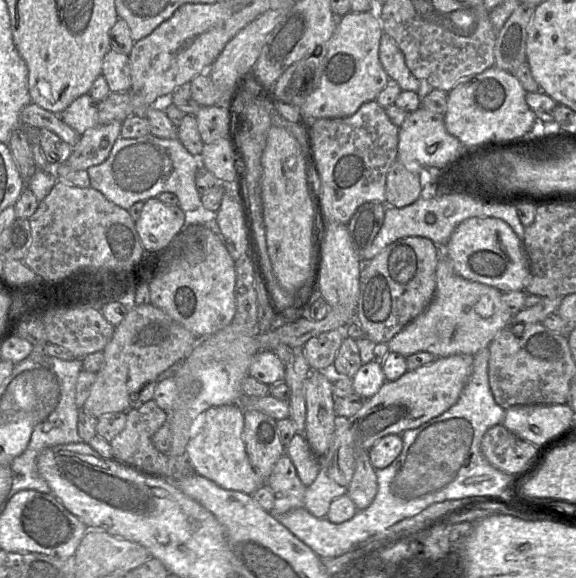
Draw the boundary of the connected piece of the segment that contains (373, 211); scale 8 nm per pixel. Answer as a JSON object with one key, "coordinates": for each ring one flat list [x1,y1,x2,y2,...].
{"coordinates":[[365,202,361,204,347,223,347,229,351,237,353,248,362,259,362,267,365,251,372,245,375,237,383,225,385,217,385,204,380,202]]}

